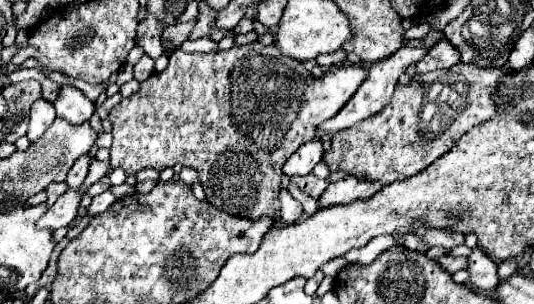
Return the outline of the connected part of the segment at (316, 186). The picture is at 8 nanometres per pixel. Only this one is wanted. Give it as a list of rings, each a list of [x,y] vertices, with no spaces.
[[[315,175],[291,177],[291,183],[297,185],[297,187],[301,187],[305,193],[309,193],[309,195],[313,195],[313,197],[319,197],[319,195],[325,191],[325,187],[329,185],[327,179],[319,179],[319,177],[315,177]]]

